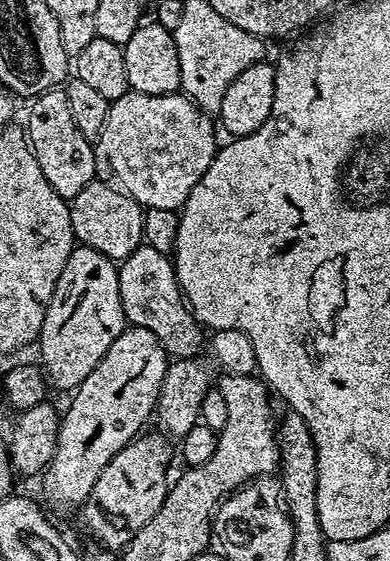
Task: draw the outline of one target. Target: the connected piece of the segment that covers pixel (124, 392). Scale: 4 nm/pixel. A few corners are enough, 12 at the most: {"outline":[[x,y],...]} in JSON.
{"outline":[[128,325],[70,395],[41,474],[48,507],[82,507],[152,421],[169,365]]}

